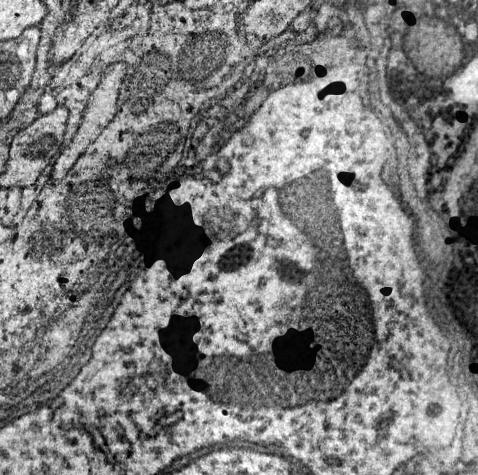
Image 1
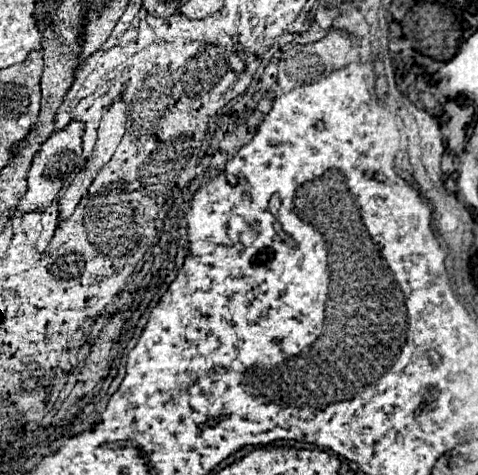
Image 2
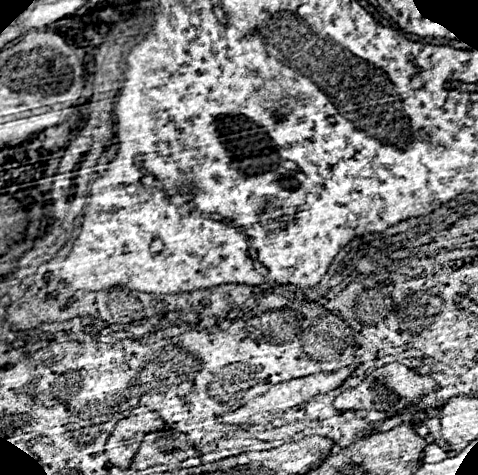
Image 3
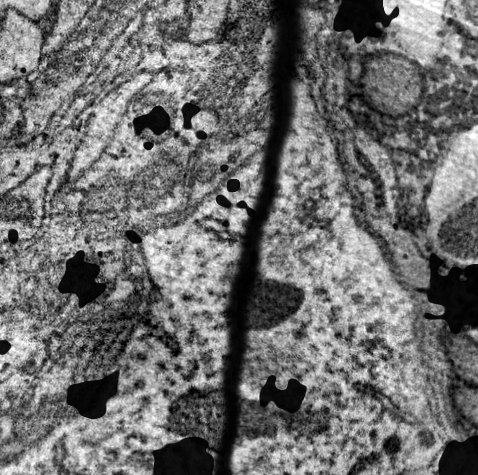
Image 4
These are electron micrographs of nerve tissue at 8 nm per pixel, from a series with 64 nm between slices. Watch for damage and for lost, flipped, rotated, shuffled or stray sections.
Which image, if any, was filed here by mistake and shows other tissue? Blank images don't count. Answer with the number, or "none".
none

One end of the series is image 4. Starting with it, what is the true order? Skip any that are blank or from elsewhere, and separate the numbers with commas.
4, 3, 1, 2

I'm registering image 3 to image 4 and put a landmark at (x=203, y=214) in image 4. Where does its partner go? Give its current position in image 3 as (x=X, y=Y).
(x=257, y=277)

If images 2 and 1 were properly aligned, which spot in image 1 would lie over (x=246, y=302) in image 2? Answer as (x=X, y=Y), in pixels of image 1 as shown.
(x=218, y=297)

